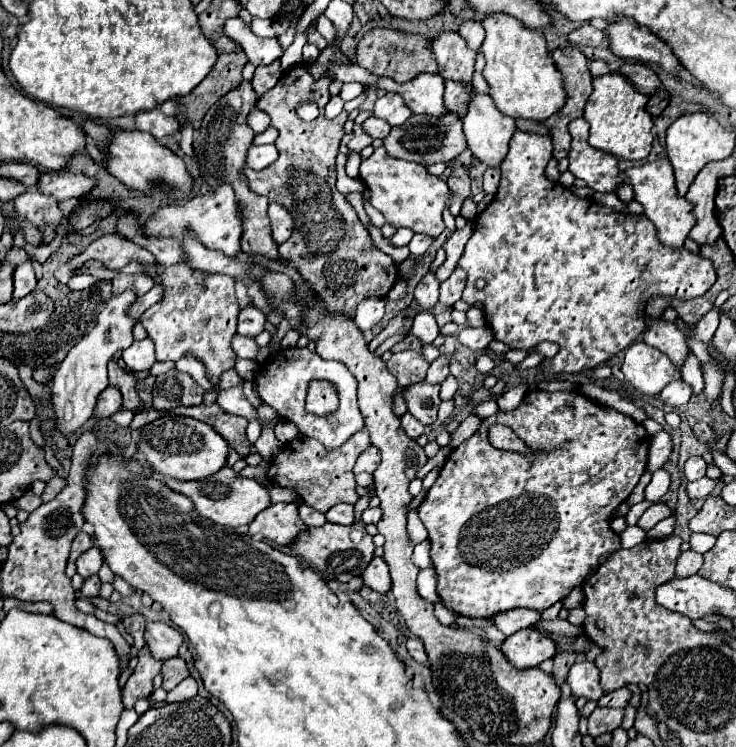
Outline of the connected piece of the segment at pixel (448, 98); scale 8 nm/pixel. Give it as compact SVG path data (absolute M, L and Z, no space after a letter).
M451 79L445 81L445 103L447 103L447 109L457 113L459 119L463 119L467 115L471 93L473 91L461 81L451 81Z

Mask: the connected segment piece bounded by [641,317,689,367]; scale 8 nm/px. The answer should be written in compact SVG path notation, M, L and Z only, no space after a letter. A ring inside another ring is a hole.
M663 317L655 319L645 331L643 331L643 341L659 351L663 351L665 355L669 355L669 359L681 367L683 361L685 361L685 355L689 351L687 347L687 341L685 341L685 335L683 331L679 331L675 327L675 323L671 321L665 321Z

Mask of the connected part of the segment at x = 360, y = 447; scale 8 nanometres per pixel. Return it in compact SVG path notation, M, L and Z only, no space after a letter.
M367 429L357 431L351 435L339 449L327 451L317 439L311 437L297 437L281 447L281 453L275 455L269 463L267 477L281 487L291 487L297 491L297 495L315 511L327 513L337 503L357 503L355 493L355 475L351 473L355 459L369 447L369 435Z

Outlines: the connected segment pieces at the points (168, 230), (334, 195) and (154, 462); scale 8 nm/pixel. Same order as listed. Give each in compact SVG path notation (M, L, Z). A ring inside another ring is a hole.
M221 183L215 189L205 193L195 193L183 203L159 207L145 223L143 235L149 237L175 237L181 239L185 231L191 231L193 237L203 243L207 249L215 249L225 253L227 257L241 255L241 237L243 237L243 219L241 219L241 205L235 197L235 191L229 183Z
M297 65L297 67L289 69L285 73L285 77L259 99L259 109L263 109L269 115L271 127L275 127L279 131L279 137L275 141L275 147L279 149L279 159L275 163L271 163L267 169L254 171L246 167L243 173L249 183L249 189L253 193L263 195L269 201L285 205L293 213L293 219L297 223L295 231L293 231L291 239L287 239L287 243L279 245L279 253L283 255L283 259L291 261L293 267L301 273L301 277L305 281L309 281L311 289L325 301L329 311L341 311L347 317L355 317L355 309L361 299L385 297L391 291L391 287L397 281L397 269L393 265L393 259L375 247L373 239L369 237L369 231L363 227L363 223L359 221L355 209L349 205L345 195L335 189L335 179L337 179L335 177L335 159L339 153L339 141L343 137L343 125L347 121L347 113L343 111L335 119L325 117L323 107L327 105L327 101L331 97L329 89L327 89L331 79L329 77L315 79L307 71L307 67L309 65ZM305 101L315 101L321 109L319 117L311 123L301 121L295 113L297 103L305 103Z
M165 415L143 429L139 453L157 473L165 477L173 477L177 481L201 481L225 467L229 445L213 427L209 427L203 421L195 421L191 417Z

